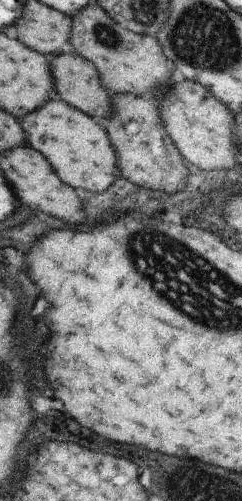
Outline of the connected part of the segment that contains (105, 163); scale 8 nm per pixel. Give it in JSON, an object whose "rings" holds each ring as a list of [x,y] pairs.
{"rings":[[[55,97],[45,101],[41,109],[37,107],[33,113],[19,117],[18,122],[26,143],[47,159],[63,183],[75,189],[83,189],[89,195],[104,194],[105,189],[113,183],[116,177],[115,153],[98,120]]]}

